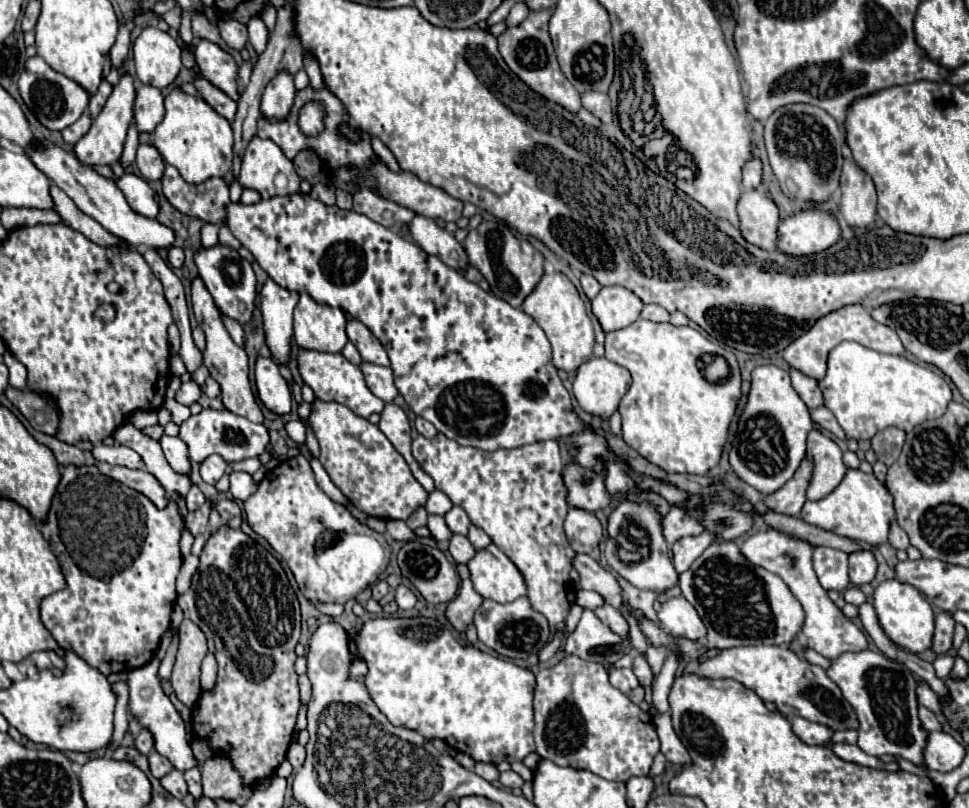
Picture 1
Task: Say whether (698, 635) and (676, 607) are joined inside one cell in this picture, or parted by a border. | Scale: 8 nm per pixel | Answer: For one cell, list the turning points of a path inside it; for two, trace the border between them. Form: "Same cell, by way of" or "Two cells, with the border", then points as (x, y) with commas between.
Same cell, by way of (689, 620)

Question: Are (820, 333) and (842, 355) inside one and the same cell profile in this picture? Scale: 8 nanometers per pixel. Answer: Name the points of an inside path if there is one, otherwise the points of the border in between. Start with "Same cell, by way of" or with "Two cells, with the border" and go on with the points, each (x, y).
Two cells, with the border (818, 383), (827, 373), (828, 355), (841, 342), (855, 341), (877, 352), (907, 356)

